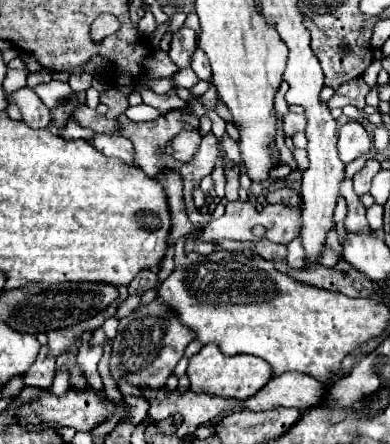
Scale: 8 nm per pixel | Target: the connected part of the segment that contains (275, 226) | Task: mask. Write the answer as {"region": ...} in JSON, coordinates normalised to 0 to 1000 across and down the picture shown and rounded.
{"region":[[[582,455],[577,464],[577,482],[556,495],[541,495],[521,518],[510,518],[510,541],[521,545],[541,545],[556,550],[562,541],[638,541],[638,545],[659,545],[659,541],[695,541],[710,550],[741,550],[751,536],[762,536],[767,527],[767,509],[772,509],[772,477],[767,468],[741,468],[726,459],[685,459],[685,464],[654,464],[644,455]]]}

